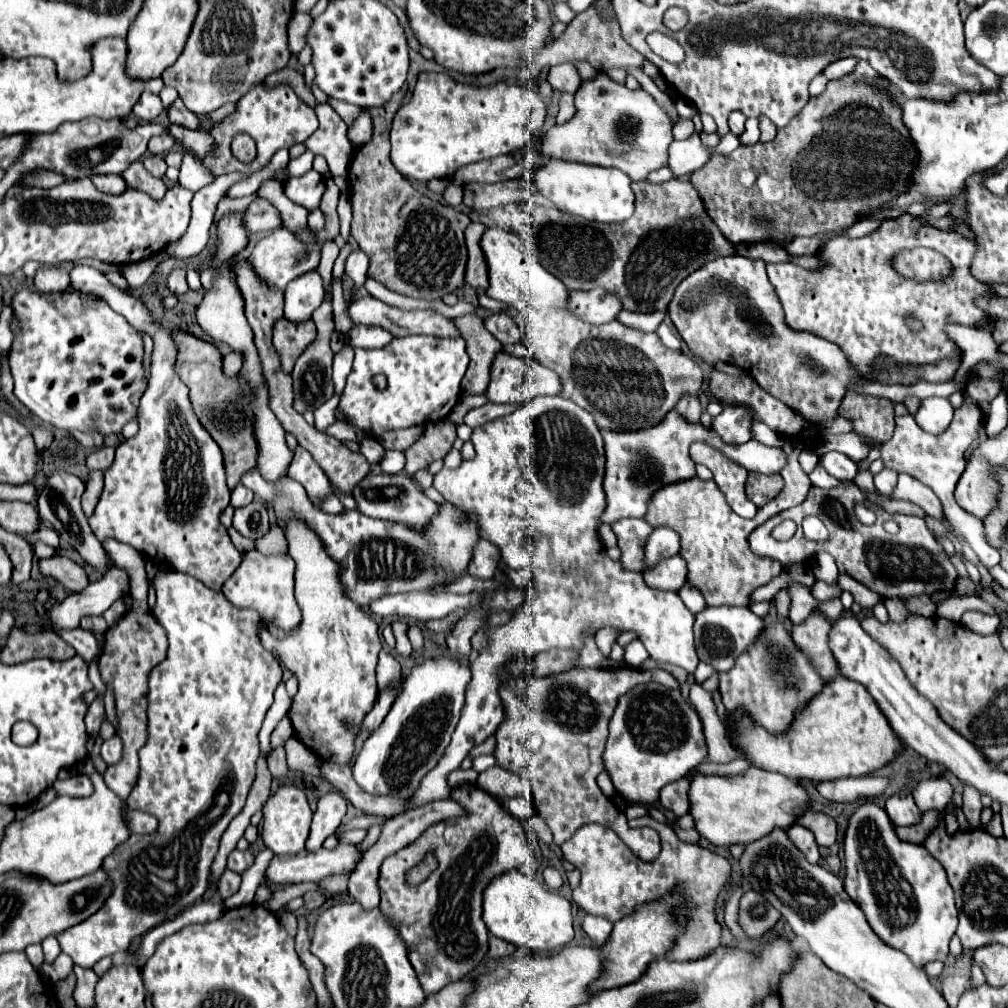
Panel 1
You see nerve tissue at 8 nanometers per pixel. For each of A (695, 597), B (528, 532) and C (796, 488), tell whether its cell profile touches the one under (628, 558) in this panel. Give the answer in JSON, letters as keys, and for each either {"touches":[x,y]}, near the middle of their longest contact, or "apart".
{"A":"apart","B":{"touches":[628,570]},"C":{"touches":[647,523]}}

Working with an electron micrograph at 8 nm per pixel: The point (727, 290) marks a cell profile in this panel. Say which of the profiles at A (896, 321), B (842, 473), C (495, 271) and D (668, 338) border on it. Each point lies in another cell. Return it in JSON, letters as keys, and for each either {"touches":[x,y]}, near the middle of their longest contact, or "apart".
{"A":{"touches":[808,331]},"B":"apart","C":{"touches":[695,357]},"D":{"touches":[681,339]}}

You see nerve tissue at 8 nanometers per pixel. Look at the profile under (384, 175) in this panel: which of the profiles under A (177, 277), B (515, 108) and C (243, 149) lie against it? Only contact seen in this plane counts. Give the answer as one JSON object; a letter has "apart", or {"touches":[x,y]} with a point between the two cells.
{"A":"apart","B":{"touches":[393,118]},"C":"apart"}

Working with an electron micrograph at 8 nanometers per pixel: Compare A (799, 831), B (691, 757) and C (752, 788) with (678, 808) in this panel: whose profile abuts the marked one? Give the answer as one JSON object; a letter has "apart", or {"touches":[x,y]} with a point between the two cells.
{"A":"apart","B":{"touches":[670,783]},"C":{"touches":[687,794]}}

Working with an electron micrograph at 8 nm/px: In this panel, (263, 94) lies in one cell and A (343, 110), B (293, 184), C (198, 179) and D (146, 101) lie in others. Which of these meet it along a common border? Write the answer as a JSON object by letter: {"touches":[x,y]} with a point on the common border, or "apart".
{"A":"apart","B":"apart","C":{"touches":[208,168]},"D":"apart"}

